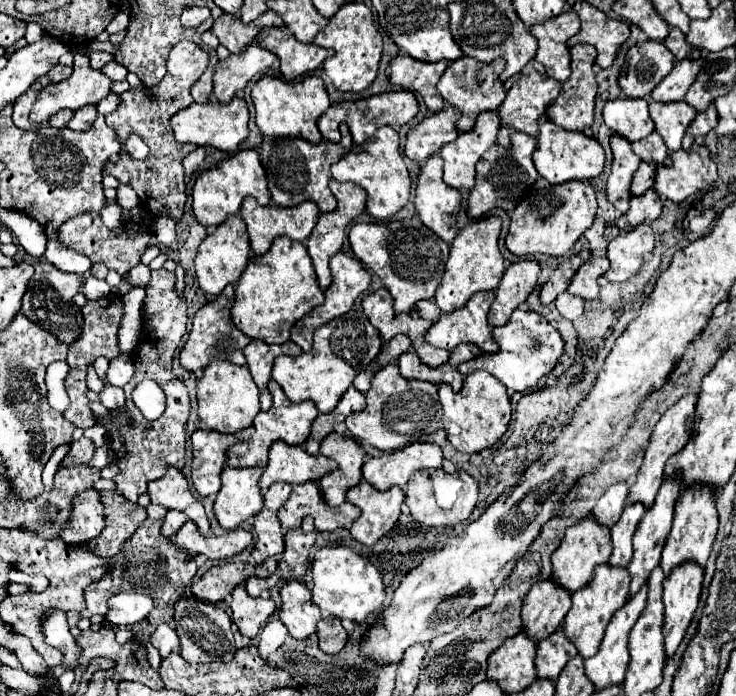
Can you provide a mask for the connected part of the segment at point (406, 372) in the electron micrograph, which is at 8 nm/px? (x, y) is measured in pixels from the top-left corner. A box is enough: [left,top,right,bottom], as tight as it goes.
[398,352,442,384]

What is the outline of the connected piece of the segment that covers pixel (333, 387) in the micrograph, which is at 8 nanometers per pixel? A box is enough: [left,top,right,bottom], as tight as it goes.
[272,306,380,412]

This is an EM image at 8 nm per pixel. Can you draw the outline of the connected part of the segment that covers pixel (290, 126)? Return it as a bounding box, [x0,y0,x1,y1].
[252,76,330,144]

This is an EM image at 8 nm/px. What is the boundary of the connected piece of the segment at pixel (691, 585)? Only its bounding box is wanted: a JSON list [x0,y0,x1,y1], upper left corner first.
[664,562,704,656]

